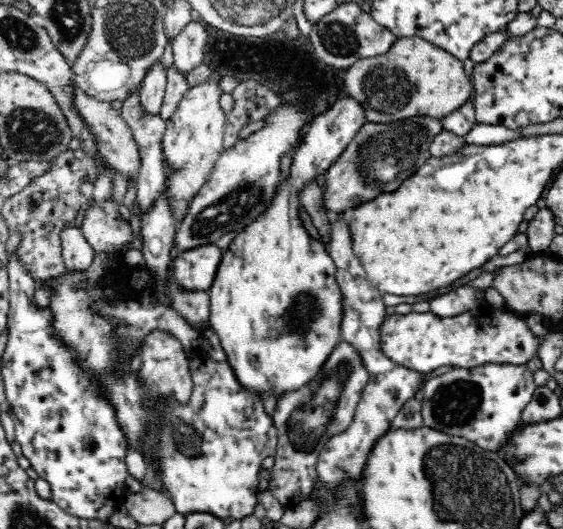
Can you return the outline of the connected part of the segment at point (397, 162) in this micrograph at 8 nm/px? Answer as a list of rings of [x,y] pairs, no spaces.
[[[413,116],[387,124],[368,122],[363,125],[324,175],[326,187],[322,189],[322,205],[331,215],[335,215],[367,203],[379,193],[395,191],[403,179],[413,175],[413,169],[419,169],[432,156],[429,148],[431,142],[443,131],[439,121],[424,116]]]

